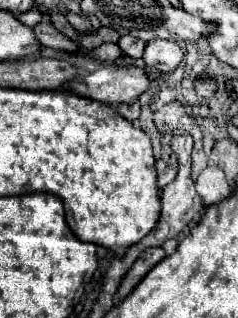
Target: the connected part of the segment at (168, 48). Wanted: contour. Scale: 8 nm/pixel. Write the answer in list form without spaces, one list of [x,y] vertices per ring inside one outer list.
[[[166,40],[148,42],[144,48],[144,56],[142,56],[146,66],[150,66],[162,74],[170,74],[172,70],[176,70],[176,66],[182,62],[182,58],[184,58],[182,48],[174,42],[166,42]]]

